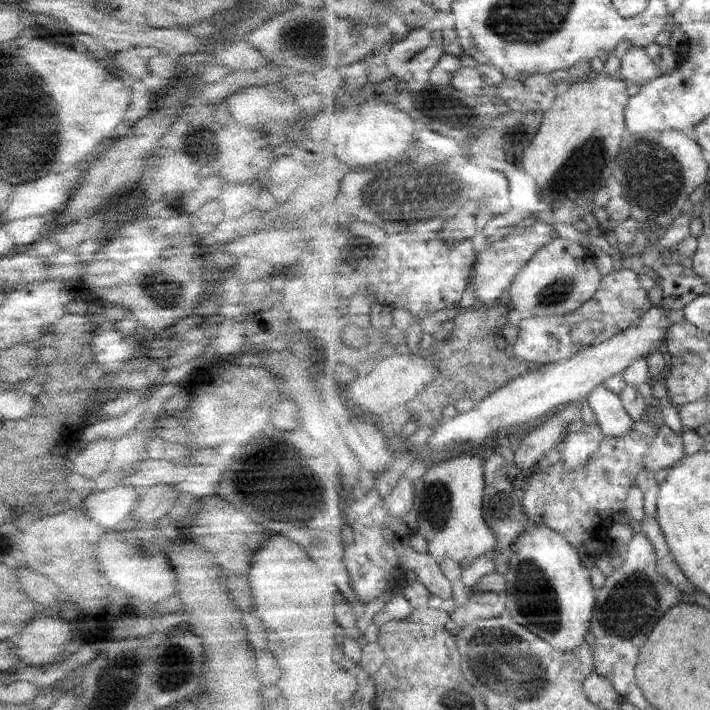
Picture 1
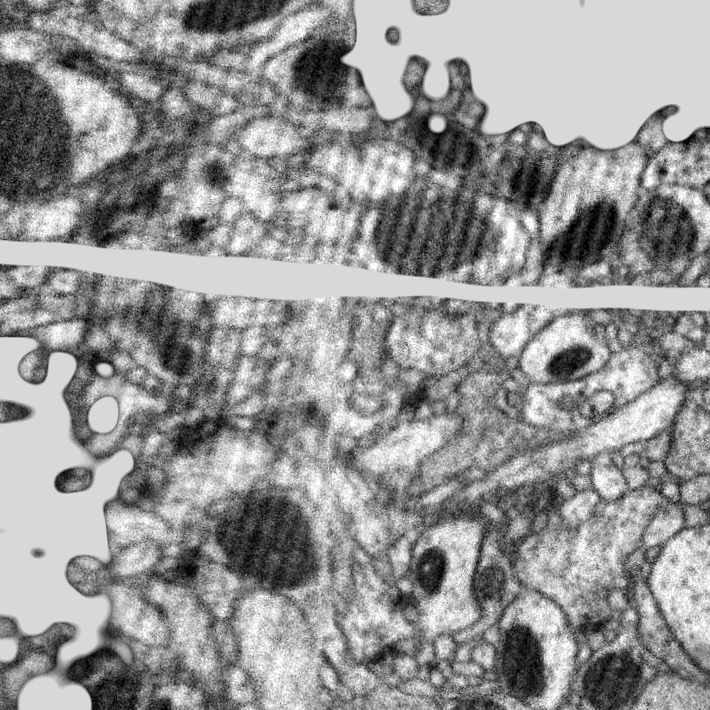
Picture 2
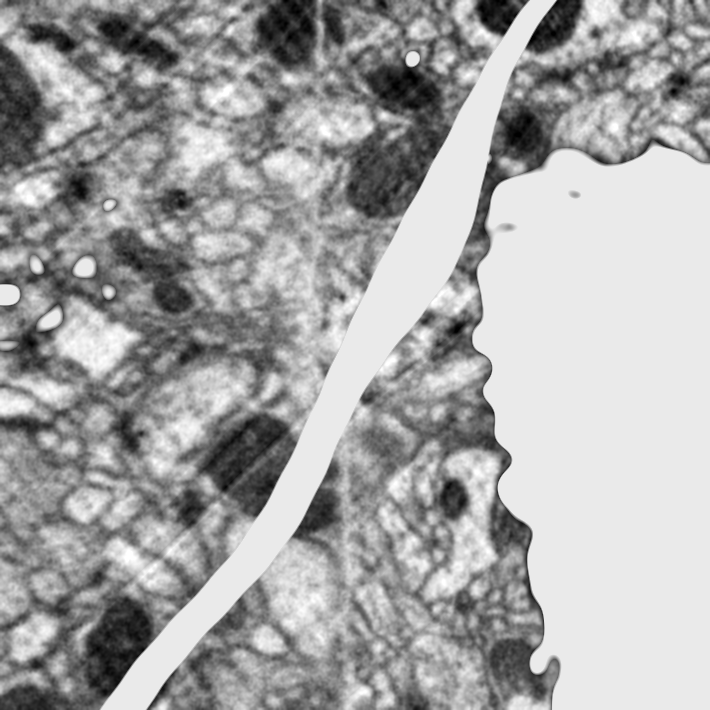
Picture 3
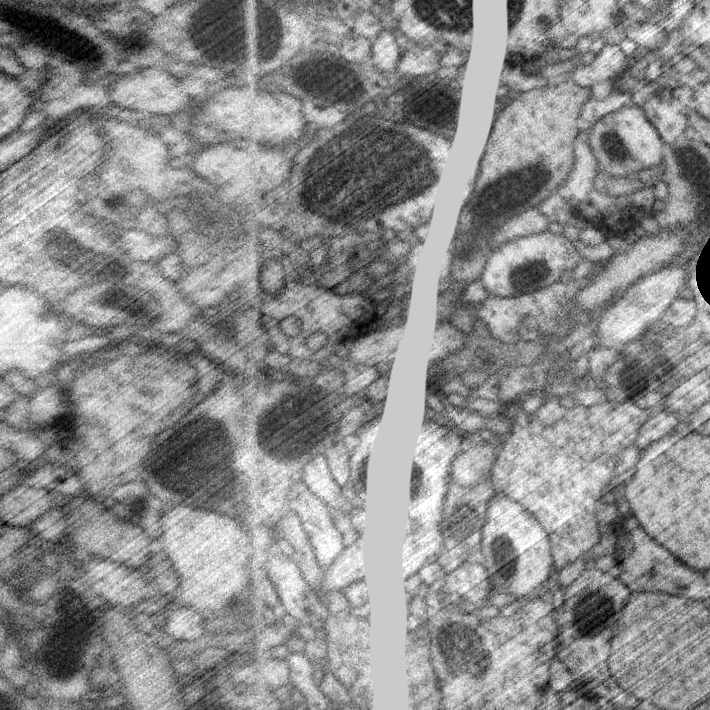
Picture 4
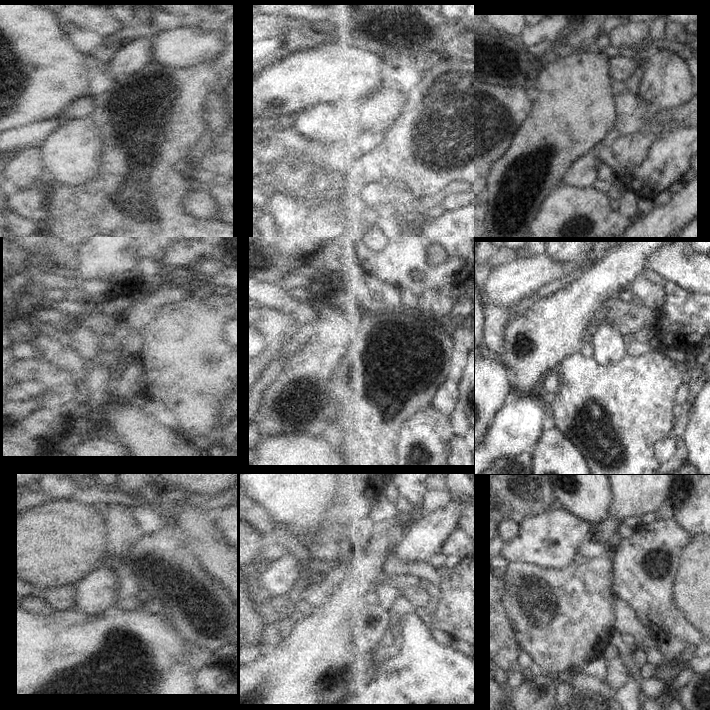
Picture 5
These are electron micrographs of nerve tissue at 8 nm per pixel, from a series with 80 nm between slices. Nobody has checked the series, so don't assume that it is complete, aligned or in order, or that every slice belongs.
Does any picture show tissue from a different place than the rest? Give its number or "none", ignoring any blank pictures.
none

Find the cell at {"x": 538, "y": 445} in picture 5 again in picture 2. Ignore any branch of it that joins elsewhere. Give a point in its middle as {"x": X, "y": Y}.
{"x": 536, "y": 653}

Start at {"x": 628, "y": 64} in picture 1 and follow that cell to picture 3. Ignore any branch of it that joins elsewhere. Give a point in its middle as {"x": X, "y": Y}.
{"x": 656, "y": 72}

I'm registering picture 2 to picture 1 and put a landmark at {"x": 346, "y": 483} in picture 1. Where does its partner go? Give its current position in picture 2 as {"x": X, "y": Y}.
{"x": 339, "y": 550}

